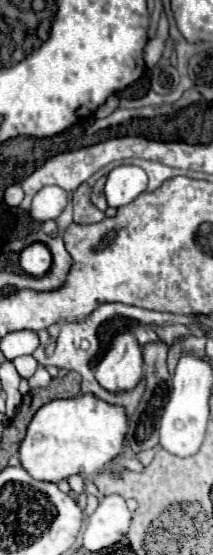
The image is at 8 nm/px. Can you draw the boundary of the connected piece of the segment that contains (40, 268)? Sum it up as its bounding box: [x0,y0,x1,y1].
[19,243,49,277]

